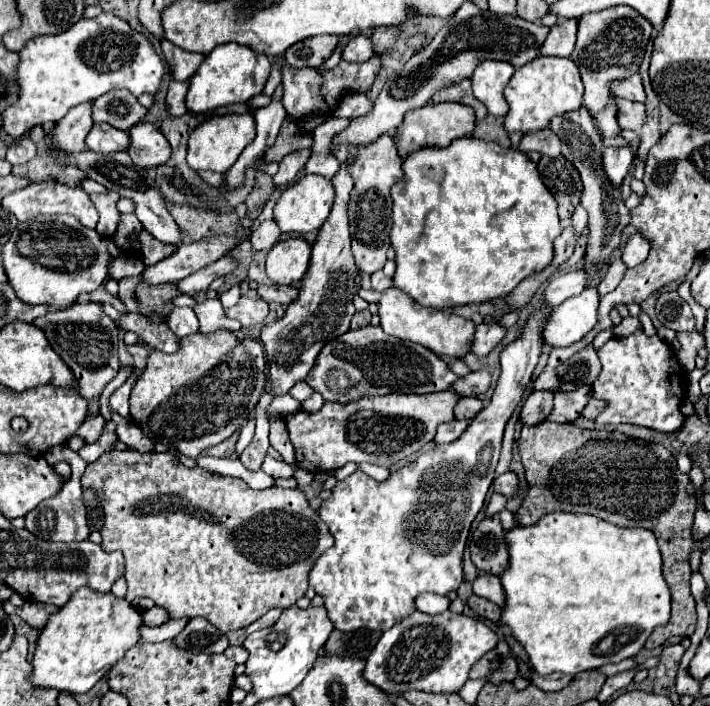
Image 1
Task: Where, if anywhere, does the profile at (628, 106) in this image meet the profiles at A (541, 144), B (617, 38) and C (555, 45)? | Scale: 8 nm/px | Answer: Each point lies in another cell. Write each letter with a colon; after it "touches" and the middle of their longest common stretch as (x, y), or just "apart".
A: apart
B: touches (616, 113)
C: apart

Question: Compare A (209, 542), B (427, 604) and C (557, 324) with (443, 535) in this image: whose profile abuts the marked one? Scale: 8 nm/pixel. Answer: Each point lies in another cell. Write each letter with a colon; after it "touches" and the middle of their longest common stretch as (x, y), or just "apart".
A: touches (326, 549)
B: touches (425, 592)
C: touches (543, 326)

